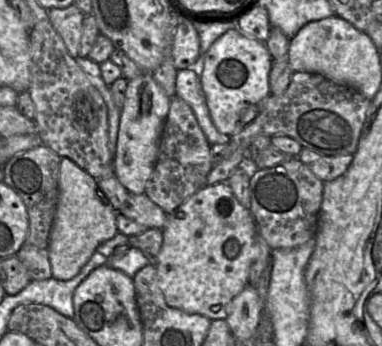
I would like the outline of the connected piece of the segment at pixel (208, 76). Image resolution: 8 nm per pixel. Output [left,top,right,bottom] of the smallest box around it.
[200,23,273,136]

